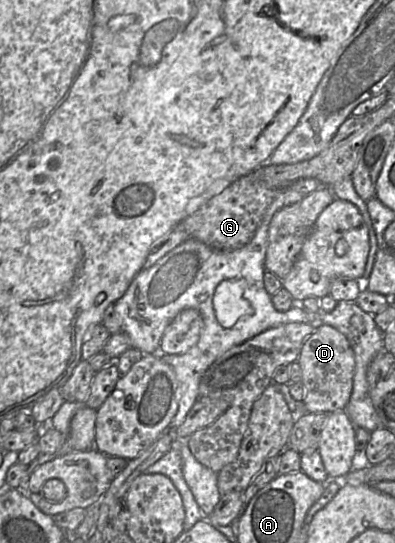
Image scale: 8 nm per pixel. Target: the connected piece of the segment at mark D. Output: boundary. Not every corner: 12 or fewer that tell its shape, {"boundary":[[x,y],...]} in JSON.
{"boundary":[[315,326],[297,363],[306,412],[345,410],[355,357],[342,333]]}

